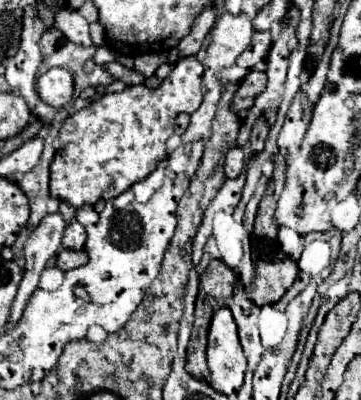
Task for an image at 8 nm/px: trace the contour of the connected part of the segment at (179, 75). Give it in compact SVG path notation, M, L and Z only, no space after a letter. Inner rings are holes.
M184 56L176 62L172 74L162 80L158 88L148 88L146 84L128 86L124 92L110 92L102 98L94 100L88 108L78 110L76 114L68 116L66 122L60 128L60 142L62 148L56 152L54 162L50 166L50 194L58 196L60 200L66 200L68 204L80 208L86 204L96 204L98 200L112 200L114 196L126 192L132 184L146 178L150 172L156 170L156 166L168 156L166 140L174 132L174 120L180 112L192 114L202 104L202 64L196 60L196 56Z

